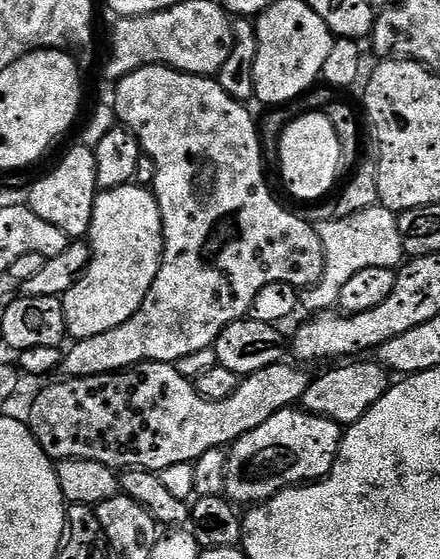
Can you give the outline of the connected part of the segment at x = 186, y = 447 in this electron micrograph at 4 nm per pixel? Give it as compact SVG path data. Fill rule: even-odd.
M284 360L273 364L269 368L261 368L257 372L246 375L240 381L239 387L232 394L225 396L225 400L205 400L197 392L194 381L192 379L181 376L181 372L177 372L175 365L169 362L139 362L136 366L132 366L129 370L119 370L116 374L102 374L101 376L81 376L80 378L64 377L63 382L55 382L52 386L47 386L35 399L31 402L31 411L25 415L25 421L31 427L33 436L37 440L37 444L41 444L41 448L56 463L60 462L96 462L97 464L105 464L111 470L122 472L124 470L154 470L156 472L170 468L172 464L185 464L186 462L194 463L205 452L210 450L218 450L220 448L230 447L243 434L253 432L253 428L261 428L261 424L265 424L265 420L269 420L277 412L294 407L296 404L302 403L305 392L311 387L312 375L306 374L304 367L299 364L290 366L290 361Z

